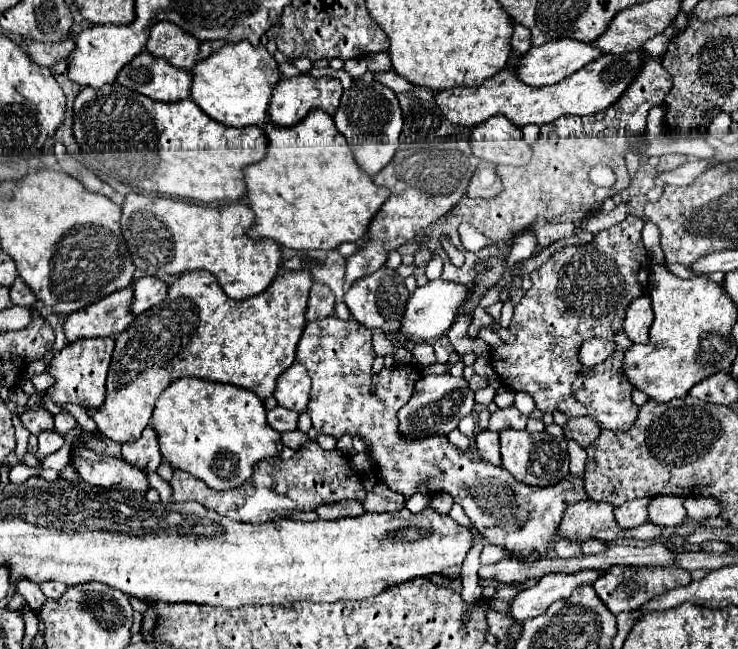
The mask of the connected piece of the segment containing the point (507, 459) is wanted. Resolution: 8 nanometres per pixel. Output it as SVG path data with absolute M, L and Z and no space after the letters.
M506 429L500 431L500 453L502 453L502 467L508 469L518 481L528 485L554 485L568 475L568 451L564 437L552 437L550 433L528 433Z

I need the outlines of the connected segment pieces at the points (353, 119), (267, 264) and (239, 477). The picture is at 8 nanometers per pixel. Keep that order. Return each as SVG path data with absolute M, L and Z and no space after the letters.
M354 79L352 87L344 89L342 93L342 103L338 107L338 113L332 115L336 129L346 135L350 149L354 153L354 159L358 163L358 167L362 171L366 171L366 175L374 177L376 173L380 173L390 159L394 157L398 145L400 145L400 133L402 133L402 111L400 111L400 103L394 91L390 91L388 87L382 87L382 83L372 81L366 83L362 79Z
M128 193L122 205L122 237L130 251L136 269L148 275L180 275L190 271L208 271L220 279L222 291L230 299L248 299L262 293L270 281L276 277L280 267L280 247L268 239L250 239L246 229L254 223L254 213L248 205L232 203L224 207L202 207L186 201L176 201L168 197Z
M182 377L174 381L156 401L152 413L152 427L158 435L162 459L170 463L174 469L188 471L196 479L206 481L216 491L226 491L242 485L246 479L250 479L254 465L258 461L262 461L264 457L278 455L284 447L280 433L266 423L264 403L250 389L216 381L204 381L204 379Z

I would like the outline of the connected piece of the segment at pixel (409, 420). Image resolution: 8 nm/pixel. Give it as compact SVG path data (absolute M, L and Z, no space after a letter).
M422 375L418 385L414 387L414 395L410 401L398 411L398 429L402 437L408 439L424 439L430 435L448 435L458 427L458 421L472 413L474 393L468 387L464 377L452 375Z

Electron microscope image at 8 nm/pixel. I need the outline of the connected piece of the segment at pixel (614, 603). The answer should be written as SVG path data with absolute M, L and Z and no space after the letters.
M614 565L606 569L606 575L602 575L602 579L594 581L594 589L598 593L598 597L604 601L604 605L614 613L622 613L622 611L632 611L642 607L644 603L648 603L650 599L676 589L680 585L688 585L692 581L690 571L686 569L666 569L666 567L626 567L626 565Z

